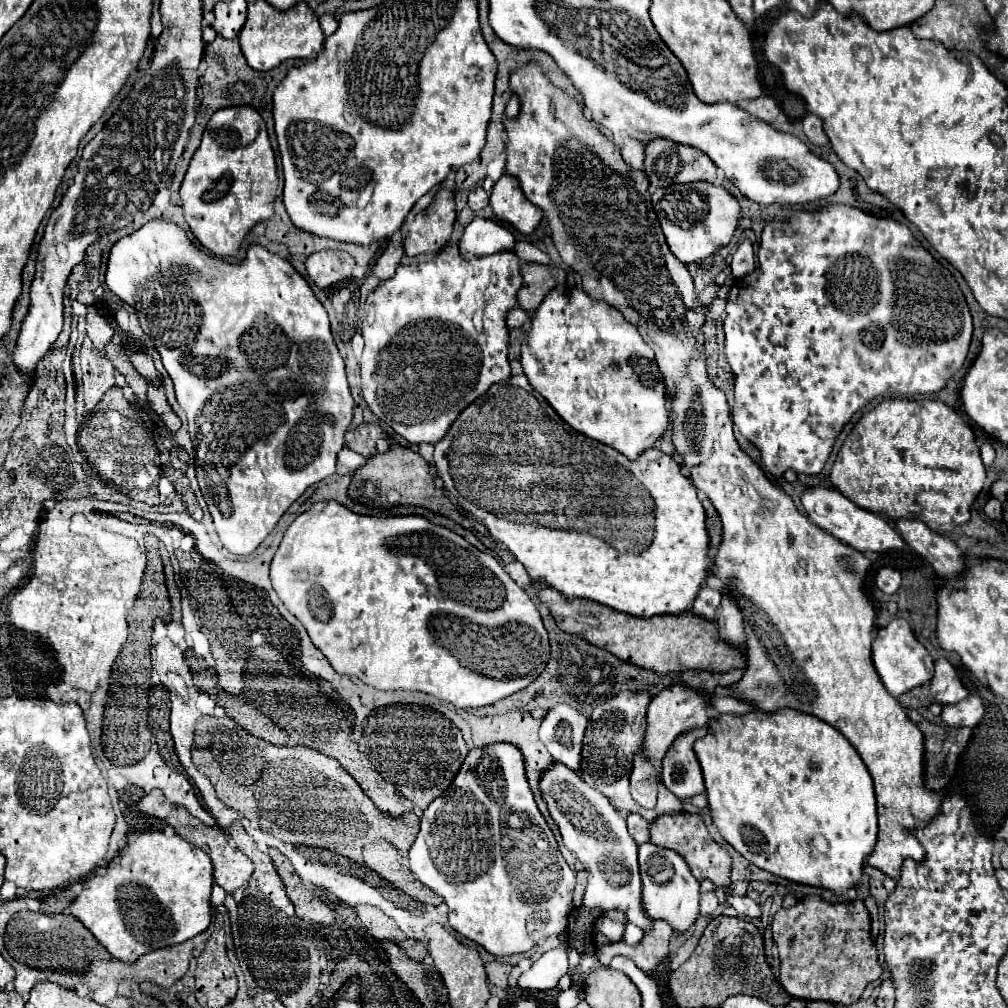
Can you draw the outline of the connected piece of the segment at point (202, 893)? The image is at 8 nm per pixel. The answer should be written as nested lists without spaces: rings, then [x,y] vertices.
[[[146,830],[126,846],[104,870],[96,872],[84,882],[82,894],[72,902],[70,914],[76,916],[106,950],[126,964],[136,962],[138,956],[152,950],[186,942],[188,938],[204,932],[212,920],[210,890],[216,884],[212,878],[210,856],[180,836],[164,836],[160,830]]]

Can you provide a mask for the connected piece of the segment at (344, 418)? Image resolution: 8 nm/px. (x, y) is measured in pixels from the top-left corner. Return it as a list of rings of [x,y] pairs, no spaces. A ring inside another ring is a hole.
[[[148,222],[134,234],[118,240],[110,250],[108,270],[106,270],[106,286],[114,294],[118,294],[120,300],[124,300],[136,308],[136,312],[140,316],[142,330],[152,336],[152,342],[162,356],[162,364],[176,386],[178,404],[182,406],[182,410],[188,416],[190,436],[196,442],[200,440],[200,444],[196,444],[196,446],[200,446],[200,448],[196,448],[196,476],[198,476],[200,490],[204,494],[204,500],[208,504],[208,510],[212,514],[212,520],[214,520],[214,526],[216,526],[216,532],[218,532],[222,544],[232,554],[242,554],[242,556],[252,554],[258,548],[258,544],[278,524],[280,516],[290,508],[290,504],[294,500],[298,500],[302,496],[302,492],[308,486],[334,474],[336,456],[344,448],[344,432],[348,430],[352,416],[354,416],[354,398],[352,398],[348,382],[346,382],[344,360],[338,354],[338,348],[332,340],[330,322],[328,322],[328,314],[326,314],[324,306],[318,302],[318,298],[310,290],[308,282],[292,268],[292,264],[288,260],[268,252],[264,246],[254,244],[248,248],[248,256],[242,264],[228,264],[226,260],[222,260],[218,256],[210,256],[210,254],[202,252],[200,248],[196,248],[188,240],[186,232],[172,222]]]

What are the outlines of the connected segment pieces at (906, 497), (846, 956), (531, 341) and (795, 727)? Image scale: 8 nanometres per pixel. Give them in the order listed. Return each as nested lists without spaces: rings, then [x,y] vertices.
[[[888,398],[856,422],[844,446],[838,450],[830,480],[836,490],[866,510],[886,514],[888,520],[914,518],[928,524],[934,532],[948,534],[954,526],[970,520],[970,506],[984,486],[986,468],[970,424],[950,406],[938,400]]]
[[[808,896],[800,900],[796,906],[788,910],[780,908],[776,912],[772,922],[772,934],[780,956],[778,982],[790,996],[798,1000],[826,1000],[836,1004],[854,1004],[856,1000],[860,1000],[864,988],[882,974],[878,952],[870,940],[870,914],[862,900],[856,900],[854,904],[848,902],[832,904],[824,902],[822,898]]]
[[[556,286],[536,308],[530,332],[522,342],[520,362],[530,384],[566,424],[596,442],[612,446],[630,460],[636,460],[644,450],[652,448],[668,428],[666,386],[652,348],[642,342],[638,330],[616,308],[602,300],[592,300],[576,286]]]
[[[778,710],[778,712],[750,712],[746,716],[736,716],[736,714],[720,714],[716,720],[710,722],[710,730],[704,738],[700,738],[694,744],[694,752],[698,756],[698,762],[704,772],[704,782],[706,782],[706,792],[708,792],[708,802],[710,802],[710,814],[712,820],[722,834],[722,838],[736,850],[740,852],[748,862],[754,866],[776,874],[780,878],[806,884],[806,886],[816,886],[830,890],[834,894],[844,894],[852,888],[856,888],[862,880],[864,874],[864,864],[866,858],[872,854],[876,846],[876,834],[878,834],[878,818],[876,818],[876,798],[874,798],[874,786],[868,768],[864,766],[862,758],[854,750],[854,746],[840,734],[836,732],[830,724],[818,720],[816,716],[808,716],[798,710]]]

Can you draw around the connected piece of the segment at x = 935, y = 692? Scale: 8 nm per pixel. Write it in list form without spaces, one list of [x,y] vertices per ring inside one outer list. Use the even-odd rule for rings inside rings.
[[[938,658],[934,662],[934,676],[930,680],[930,696],[944,704],[956,704],[968,696],[966,686],[960,682],[956,670],[946,658]]]

